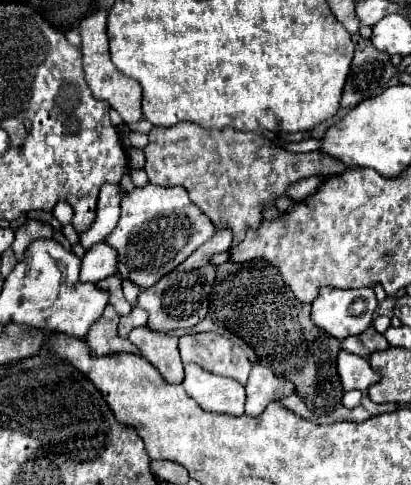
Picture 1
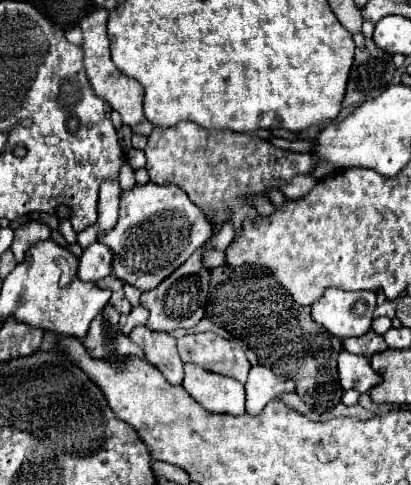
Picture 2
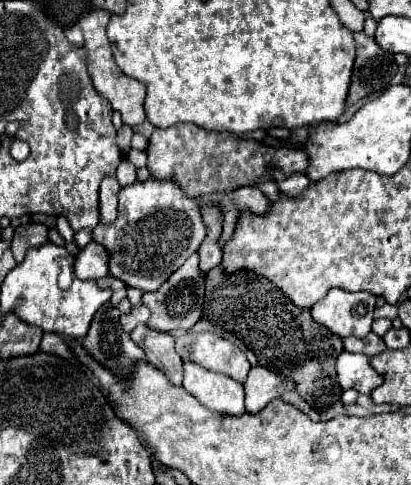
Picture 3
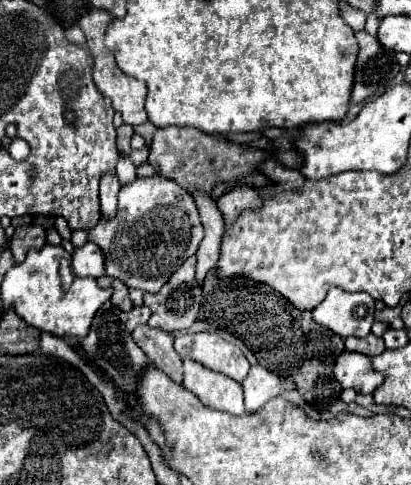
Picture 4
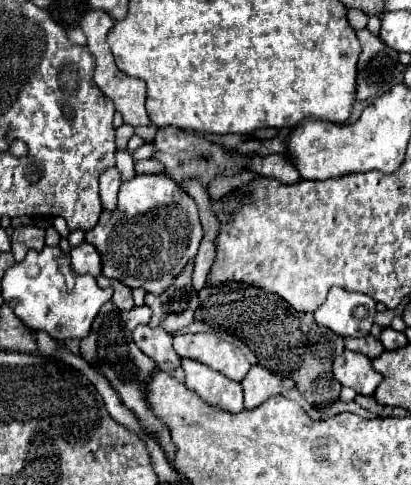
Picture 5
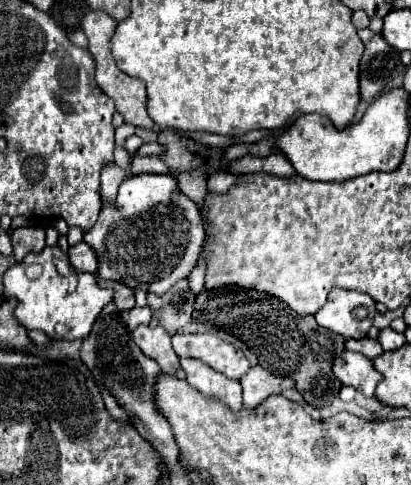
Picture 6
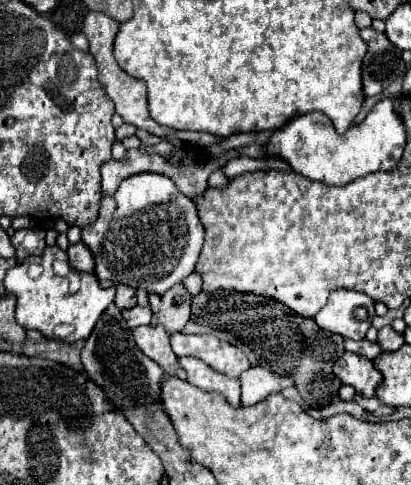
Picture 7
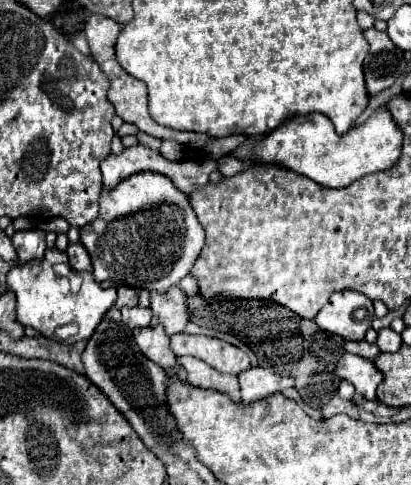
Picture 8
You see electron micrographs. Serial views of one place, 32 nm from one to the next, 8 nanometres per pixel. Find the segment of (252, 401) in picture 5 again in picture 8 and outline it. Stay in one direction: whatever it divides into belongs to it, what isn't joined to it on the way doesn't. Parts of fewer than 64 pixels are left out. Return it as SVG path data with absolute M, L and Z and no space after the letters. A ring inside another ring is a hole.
M260 366L250 368L242 372L240 376L240 388L242 388L242 402L252 404L258 402L270 394L282 392L282 388L292 386L292 378L282 378L272 370L264 370Z

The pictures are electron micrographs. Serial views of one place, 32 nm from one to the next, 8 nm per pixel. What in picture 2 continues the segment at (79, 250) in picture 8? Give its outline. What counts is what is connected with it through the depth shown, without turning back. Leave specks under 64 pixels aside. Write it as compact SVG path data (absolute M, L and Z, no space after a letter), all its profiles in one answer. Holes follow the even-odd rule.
M96 242L88 246L78 264L78 278L84 282L98 282L112 274L114 252L104 244Z

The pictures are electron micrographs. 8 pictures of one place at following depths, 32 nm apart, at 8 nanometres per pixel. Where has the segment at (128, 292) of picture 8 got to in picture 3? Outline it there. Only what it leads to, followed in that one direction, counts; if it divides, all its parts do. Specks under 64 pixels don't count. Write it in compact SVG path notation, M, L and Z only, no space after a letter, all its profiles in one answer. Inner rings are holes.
M108 276L108 278L104 278L104 280L100 280L100 282L108 282L108 284L104 284L104 286L108 286L108 288L112 288L112 298L110 298L110 304L114 306L114 308L118 308L120 312L130 312L130 302L128 302L128 298L126 298L126 284L124 282L120 282L120 280L116 280L116 278L112 278L112 276Z

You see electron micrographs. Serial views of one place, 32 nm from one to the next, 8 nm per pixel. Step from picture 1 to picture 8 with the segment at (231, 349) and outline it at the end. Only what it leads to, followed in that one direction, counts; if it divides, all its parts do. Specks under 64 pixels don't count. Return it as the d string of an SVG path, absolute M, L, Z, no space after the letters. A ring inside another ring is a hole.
M174 334L170 336L170 348L176 356L194 356L204 360L218 372L238 376L250 368L250 360L240 348L212 336L192 336L192 334Z

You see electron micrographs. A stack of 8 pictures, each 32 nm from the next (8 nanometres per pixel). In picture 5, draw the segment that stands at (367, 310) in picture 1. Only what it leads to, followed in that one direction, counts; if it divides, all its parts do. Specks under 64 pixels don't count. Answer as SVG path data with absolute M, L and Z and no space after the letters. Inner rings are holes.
M332 288L324 304L314 312L316 324L330 328L342 338L362 338L370 334L374 324L376 302L368 294Z

